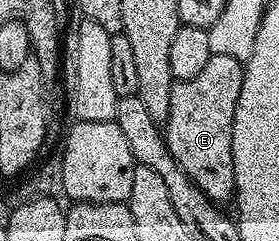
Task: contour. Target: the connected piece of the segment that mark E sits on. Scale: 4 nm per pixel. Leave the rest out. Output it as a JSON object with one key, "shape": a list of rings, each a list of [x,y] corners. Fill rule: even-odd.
{"shape":[[[219,54],[195,78],[178,80],[171,90],[171,108],[163,125],[165,144],[191,182],[214,202],[232,201],[235,196],[233,123],[244,77],[242,61]]]}

